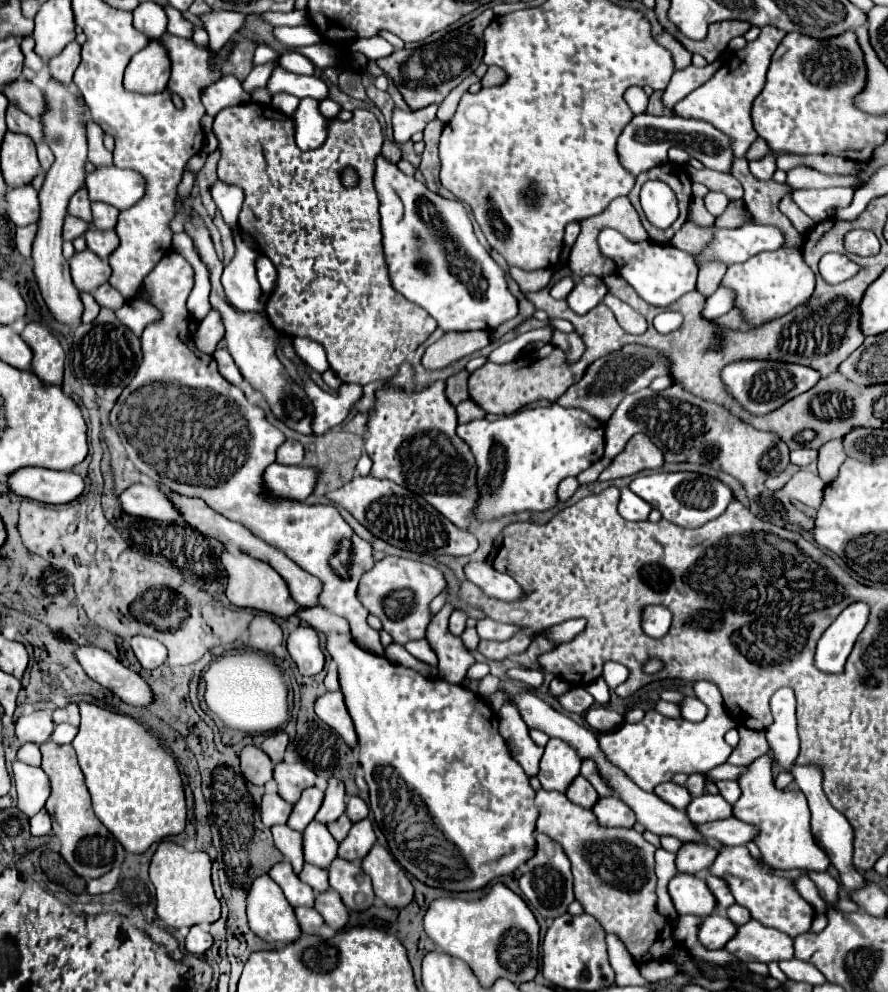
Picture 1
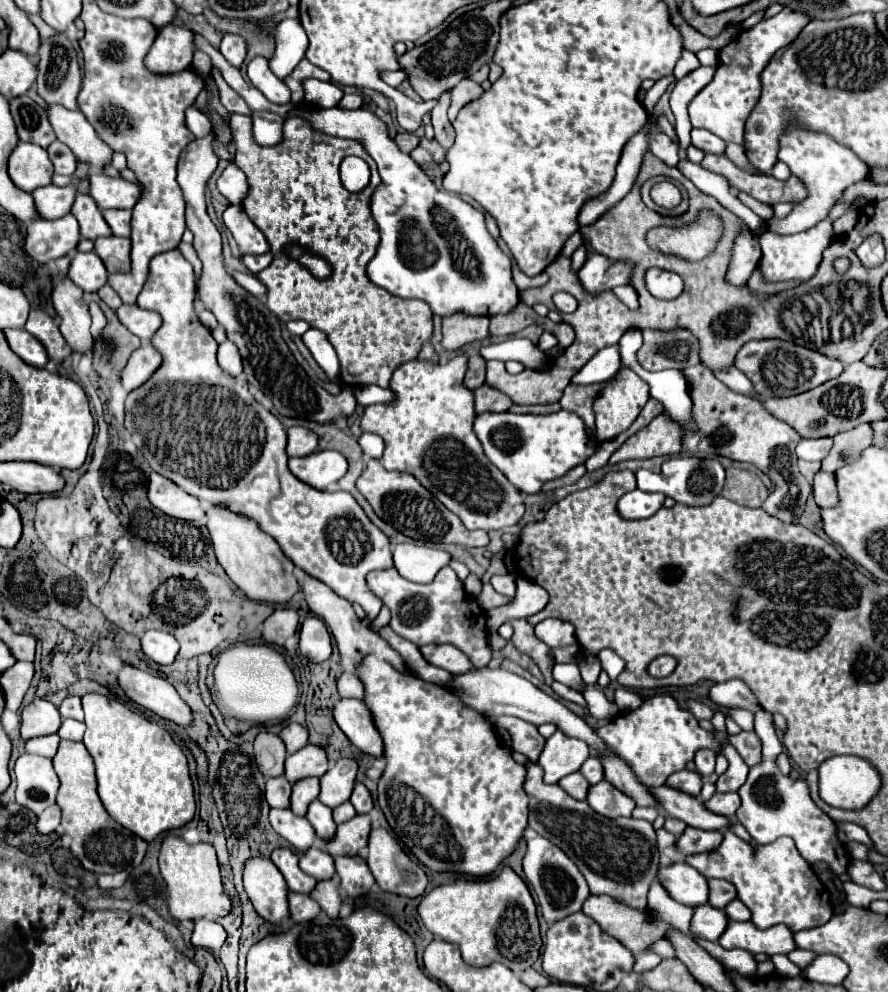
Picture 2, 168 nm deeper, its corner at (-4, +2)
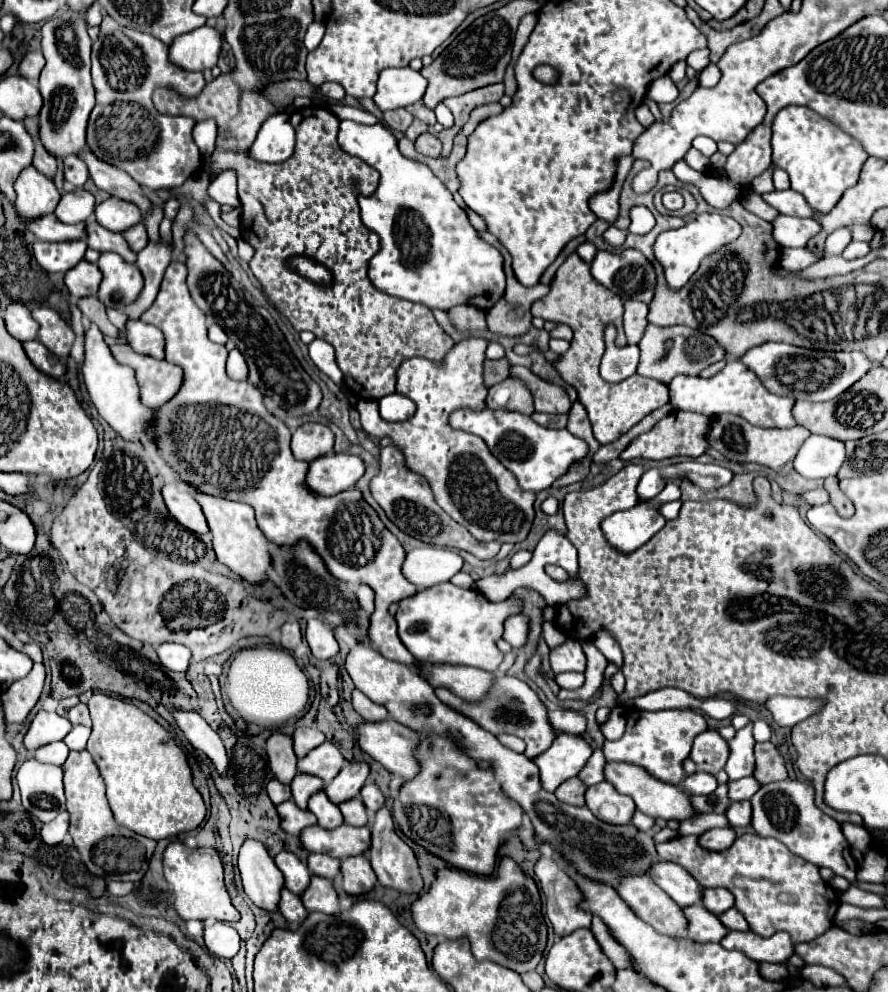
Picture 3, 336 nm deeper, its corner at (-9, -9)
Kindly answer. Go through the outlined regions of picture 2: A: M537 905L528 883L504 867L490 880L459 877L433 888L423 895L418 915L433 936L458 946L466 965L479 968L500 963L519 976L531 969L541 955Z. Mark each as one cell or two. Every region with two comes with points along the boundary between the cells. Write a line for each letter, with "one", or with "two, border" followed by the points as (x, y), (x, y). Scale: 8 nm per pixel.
A: one

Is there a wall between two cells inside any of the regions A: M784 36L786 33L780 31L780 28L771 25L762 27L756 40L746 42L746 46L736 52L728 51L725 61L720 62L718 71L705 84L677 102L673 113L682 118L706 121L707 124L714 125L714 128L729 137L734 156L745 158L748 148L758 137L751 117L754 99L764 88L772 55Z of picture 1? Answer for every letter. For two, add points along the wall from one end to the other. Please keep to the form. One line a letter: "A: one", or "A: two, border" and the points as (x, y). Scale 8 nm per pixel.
A: one

